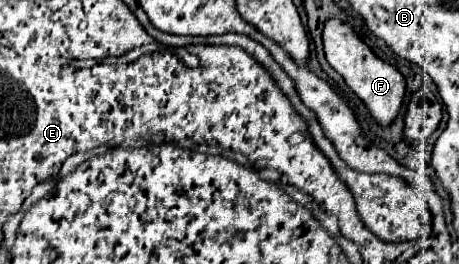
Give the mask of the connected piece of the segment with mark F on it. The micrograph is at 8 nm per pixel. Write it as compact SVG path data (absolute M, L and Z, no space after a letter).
M331 17L325 21L323 25L323 49L325 49L325 57L329 61L329 65L343 75L345 83L349 85L349 89L361 97L369 109L369 113L373 115L373 119L381 125L389 125L399 109L401 109L401 101L405 95L405 79L403 75L391 67L389 63L381 61L363 41L361 37L343 21L339 21L337 17Z

